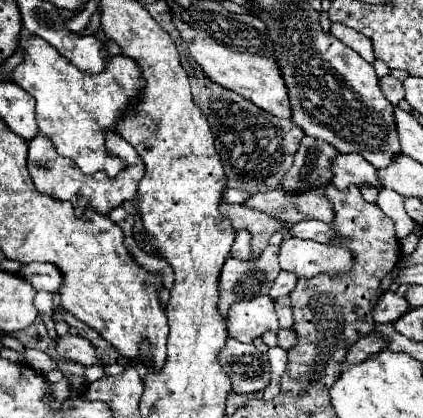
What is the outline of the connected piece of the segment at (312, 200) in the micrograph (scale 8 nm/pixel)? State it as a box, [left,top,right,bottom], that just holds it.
[245,188,333,224]

